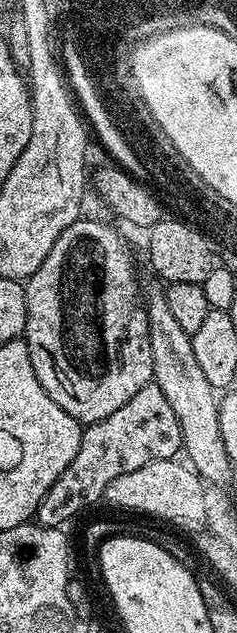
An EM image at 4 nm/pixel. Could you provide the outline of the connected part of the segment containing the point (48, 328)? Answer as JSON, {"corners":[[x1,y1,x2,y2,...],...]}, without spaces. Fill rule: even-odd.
{"corners":[[79,218,72,222,56,239,55,245,52,246,52,250,48,251,44,262,40,263,39,269,25,281,25,285,28,298,28,318,24,339,28,346,28,354,32,354,32,370,36,370,36,378,40,378,40,386,48,390,48,398,52,398,52,402,56,402,60,410,68,410,68,414,72,414,72,418,76,418,83,426,95,424,108,418,108,414,113,414,115,410,120,410,120,406,124,406,128,398,135,396,136,390,148,386,153,381,150,319,146,313,144,300,138,297,138,280,134,277,134,264,130,261,130,256,126,253,126,248,122,245,122,240,112,225,105,224,102,220,86,220,86,218]]}

